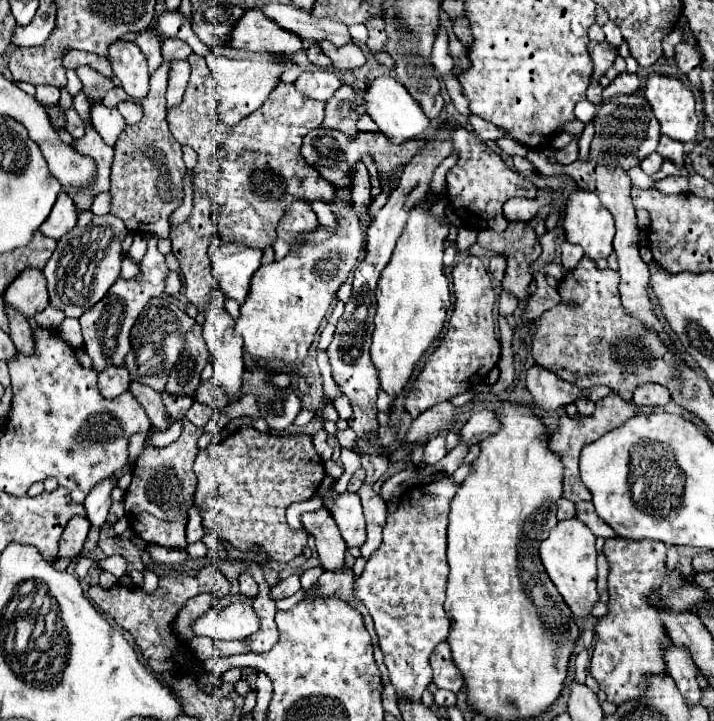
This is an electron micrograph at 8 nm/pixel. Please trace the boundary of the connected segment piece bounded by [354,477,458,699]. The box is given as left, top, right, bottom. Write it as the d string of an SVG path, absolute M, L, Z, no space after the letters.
M442 477L432 483L418 483L410 487L398 503L398 509L388 515L382 545L376 553L368 559L362 575L354 581L356 597L366 605L374 619L374 629L384 651L384 661L390 671L392 685L396 693L406 693L410 699L420 699L422 691L432 681L432 667L430 667L430 653L434 647L448 639L450 621L444 613L444 599L446 599L446 577L448 577L448 561L446 561L446 527L448 527L448 507L452 497L456 495L458 485L450 481L450 477Z

